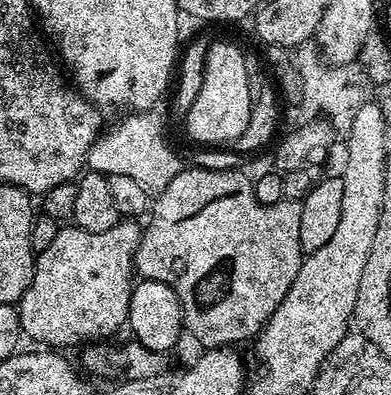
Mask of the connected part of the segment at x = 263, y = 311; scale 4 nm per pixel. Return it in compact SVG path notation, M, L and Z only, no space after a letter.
M183 167L182 171L176 174L176 178L172 178L172 182L168 182L168 186L164 186L164 190L157 193L156 199L149 209L148 219L145 221L147 224L144 224L142 228L142 237L134 255L135 273L143 280L164 282L164 286L172 286L172 290L176 290L176 298L180 298L182 307L182 323L185 331L194 334L202 343L203 349L238 346L241 340L253 341L263 326L272 318L276 306L280 306L280 302L284 302L284 294L288 294L292 282L296 282L296 274L304 259L300 246L301 209L301 200L280 200L275 204L262 204L254 193L254 180L246 177L242 172L233 172L230 168Z

